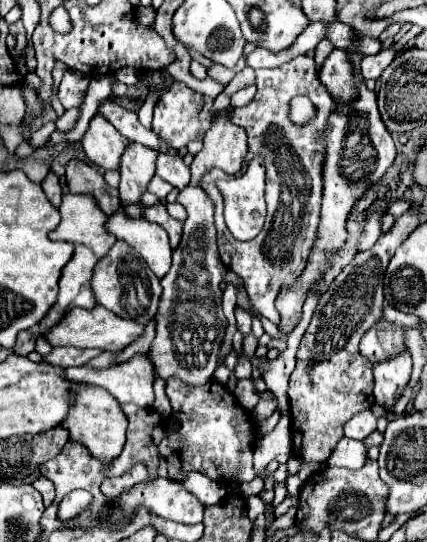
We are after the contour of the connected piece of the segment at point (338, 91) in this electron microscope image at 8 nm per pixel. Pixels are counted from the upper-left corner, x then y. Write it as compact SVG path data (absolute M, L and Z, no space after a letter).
M334 49L324 61L318 77L336 101L352 103L352 97L356 97L356 79L352 73L352 63L348 61L348 53Z

